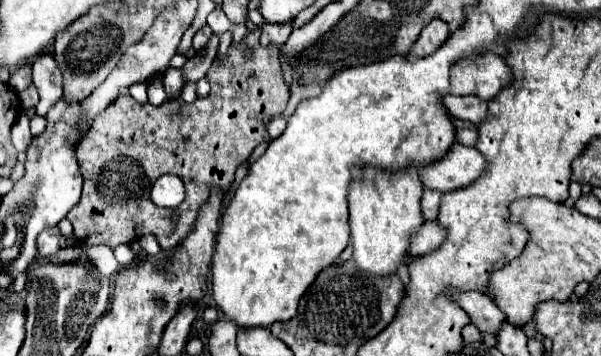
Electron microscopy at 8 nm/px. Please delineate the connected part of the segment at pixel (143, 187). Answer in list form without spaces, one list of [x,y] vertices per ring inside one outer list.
[[[254,30],[238,46],[230,48],[226,58],[214,60],[212,70],[208,70],[206,74],[206,80],[212,86],[212,92],[206,98],[196,98],[190,104],[176,98],[164,102],[162,106],[150,106],[138,104],[132,96],[120,96],[112,106],[108,106],[108,110],[104,110],[104,114],[100,114],[100,118],[96,118],[90,132],[76,146],[76,158],[84,176],[84,190],[76,208],[68,212],[68,220],[74,226],[74,234],[66,238],[68,246],[104,244],[114,250],[116,246],[132,244],[146,234],[156,234],[160,242],[168,240],[174,230],[172,224],[174,210],[160,208],[150,198],[152,184],[162,174],[176,174],[182,178],[186,186],[186,198],[176,208],[176,214],[180,214],[180,220],[176,224],[176,244],[180,244],[180,240],[194,230],[198,214],[202,206],[208,202],[212,188],[230,192],[236,168],[248,160],[250,152],[258,144],[272,140],[266,132],[264,118],[280,116],[290,100],[290,86],[284,82],[278,48],[276,46],[264,48],[258,42],[258,38],[260,30]]]

